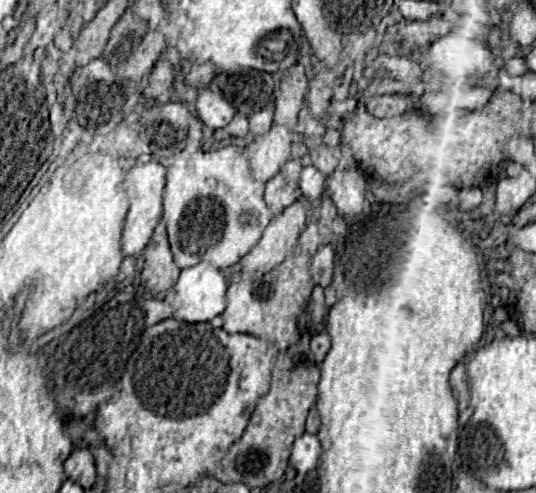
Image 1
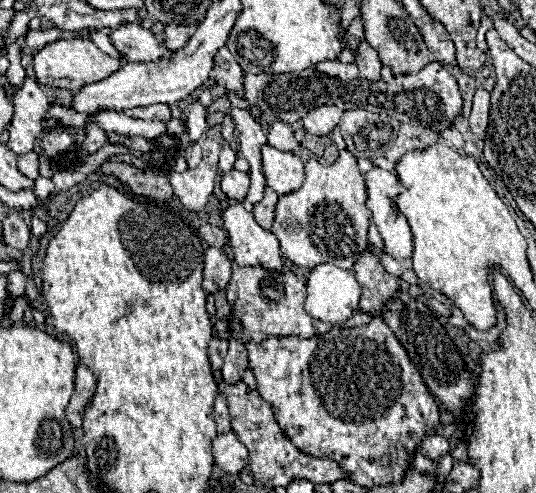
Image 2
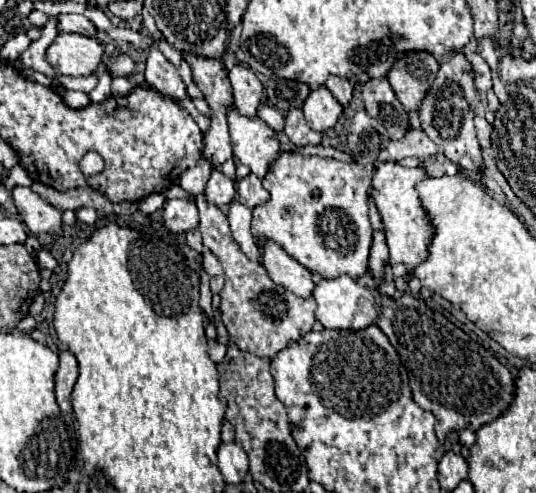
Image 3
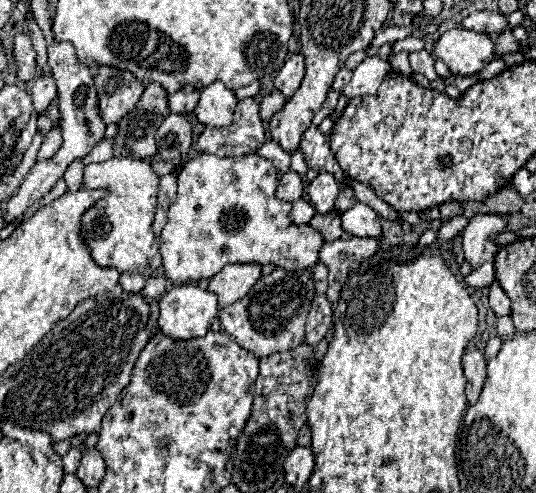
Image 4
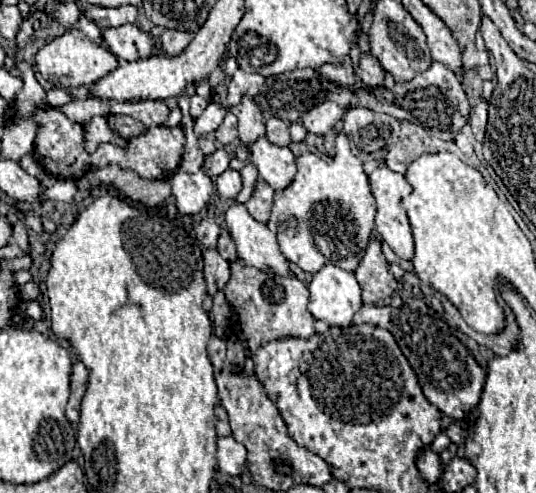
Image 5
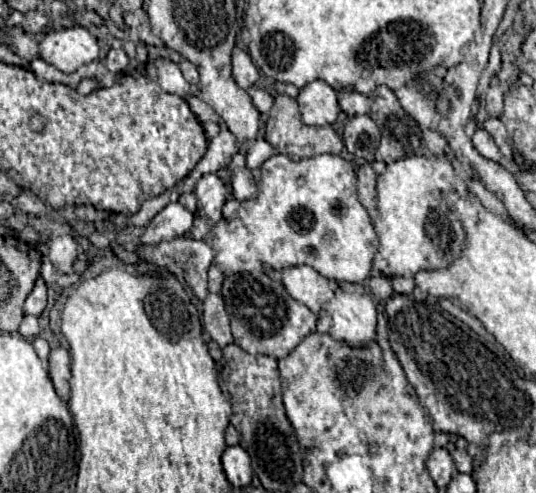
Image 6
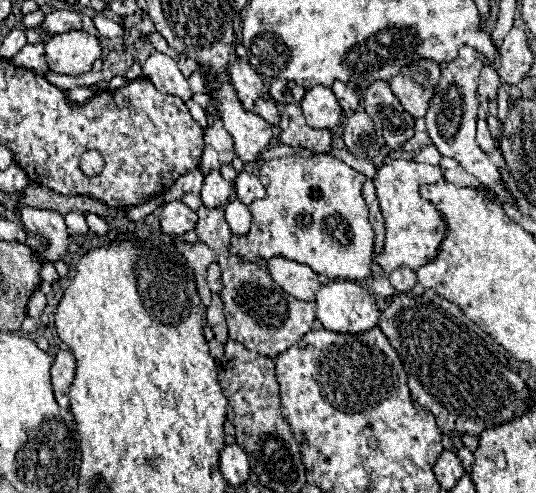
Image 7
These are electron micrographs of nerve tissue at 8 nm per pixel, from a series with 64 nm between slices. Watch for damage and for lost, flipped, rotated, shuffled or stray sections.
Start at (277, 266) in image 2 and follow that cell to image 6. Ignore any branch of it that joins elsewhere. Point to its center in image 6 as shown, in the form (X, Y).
(309, 287)

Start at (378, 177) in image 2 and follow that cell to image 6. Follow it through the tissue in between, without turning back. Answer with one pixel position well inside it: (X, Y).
(418, 231)

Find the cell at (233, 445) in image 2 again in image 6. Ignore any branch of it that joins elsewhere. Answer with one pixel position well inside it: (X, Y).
(236, 462)

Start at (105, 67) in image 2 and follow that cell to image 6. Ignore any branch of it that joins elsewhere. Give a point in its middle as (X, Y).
(68, 49)

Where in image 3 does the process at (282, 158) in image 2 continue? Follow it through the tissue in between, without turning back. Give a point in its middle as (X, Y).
(253, 142)

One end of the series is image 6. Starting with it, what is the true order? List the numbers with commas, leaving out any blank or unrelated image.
6, 4, 7, 3, 1, 5, 2

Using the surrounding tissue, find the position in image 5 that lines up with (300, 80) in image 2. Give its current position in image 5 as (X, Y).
(300, 80)

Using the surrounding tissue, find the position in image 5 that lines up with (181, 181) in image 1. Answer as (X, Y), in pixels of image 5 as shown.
(355, 186)

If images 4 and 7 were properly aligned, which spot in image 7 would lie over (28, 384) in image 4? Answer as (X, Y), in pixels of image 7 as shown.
(507, 384)

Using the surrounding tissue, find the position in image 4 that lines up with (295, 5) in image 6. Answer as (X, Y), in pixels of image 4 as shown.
(240, 5)

